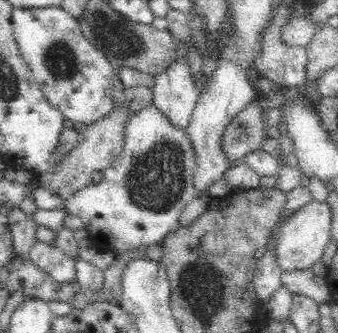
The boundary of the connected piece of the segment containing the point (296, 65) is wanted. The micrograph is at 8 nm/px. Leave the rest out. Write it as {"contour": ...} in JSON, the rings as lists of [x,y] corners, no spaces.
{"contour":[[[277,20],[262,38],[262,56],[256,60],[260,77],[271,80],[275,87],[294,88],[306,86],[308,78],[306,47],[288,46],[279,39],[282,21]]]}

